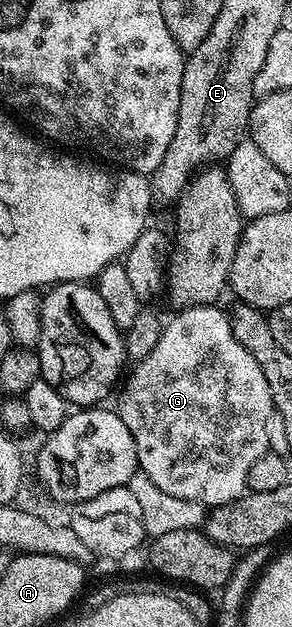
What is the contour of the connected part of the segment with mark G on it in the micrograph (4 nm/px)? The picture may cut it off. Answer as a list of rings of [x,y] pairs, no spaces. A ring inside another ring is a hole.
[[[204,304],[194,308],[180,309],[161,329],[159,342],[155,342],[155,350],[147,354],[147,358],[136,361],[132,365],[133,373],[129,376],[129,381],[125,384],[125,389],[121,392],[121,397],[117,400],[115,411],[121,417],[123,426],[131,430],[131,438],[135,442],[137,451],[137,467],[145,472],[147,478],[151,480],[160,490],[172,497],[189,499],[191,502],[201,503],[209,508],[218,508],[227,502],[237,500],[245,495],[249,486],[249,475],[251,466],[259,462],[259,458],[265,452],[269,451],[266,437],[266,419],[267,414],[274,410],[271,390],[267,386],[267,378],[263,378],[263,370],[259,370],[259,362],[243,350],[243,342],[235,338],[233,333],[233,321],[228,311],[224,312],[221,306]]]

